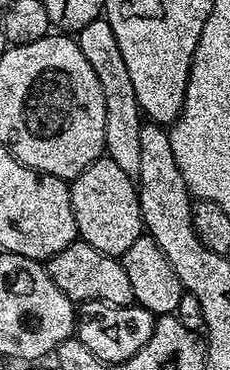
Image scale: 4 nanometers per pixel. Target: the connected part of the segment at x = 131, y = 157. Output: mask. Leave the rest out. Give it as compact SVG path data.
M97 19L86 23L75 38L82 55L86 55L86 63L94 67L94 75L98 75L98 83L102 87L102 99L106 99L106 139L104 153L111 161L118 163L126 175L138 178L141 161L141 132L144 126L138 95L134 95L134 82L130 80L130 71L126 71L126 62L122 60L122 51L118 47L118 39L114 39L114 27L110 27L107 19Z

